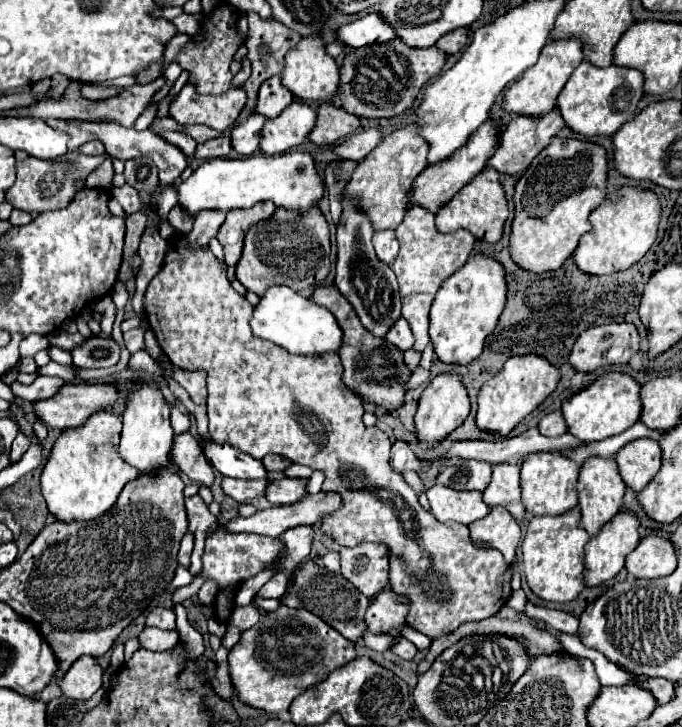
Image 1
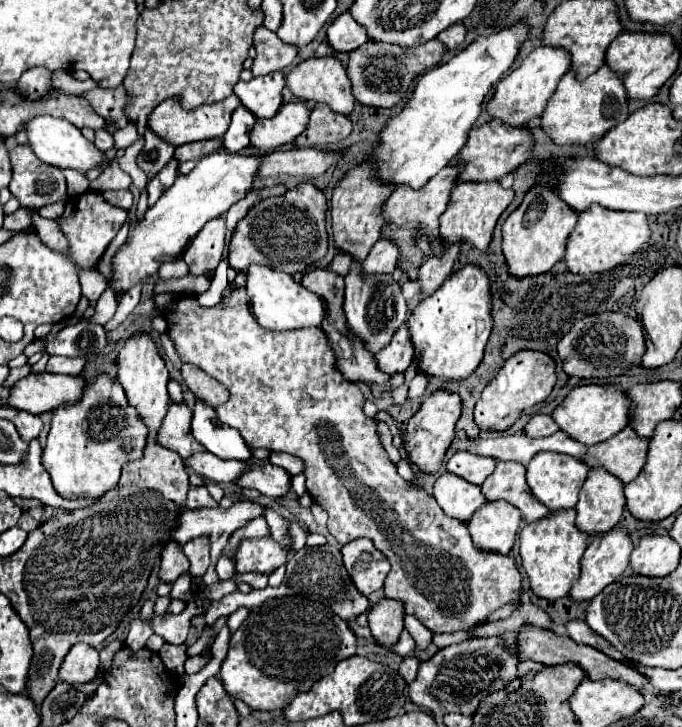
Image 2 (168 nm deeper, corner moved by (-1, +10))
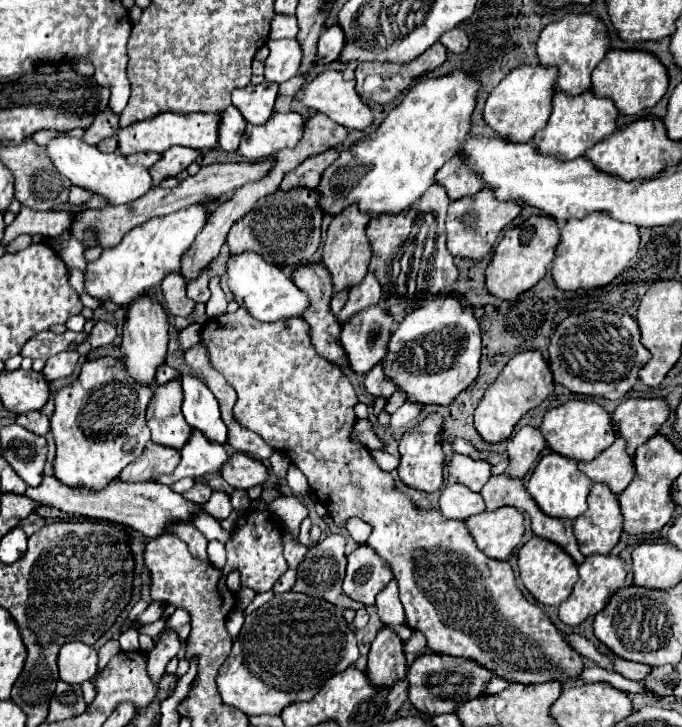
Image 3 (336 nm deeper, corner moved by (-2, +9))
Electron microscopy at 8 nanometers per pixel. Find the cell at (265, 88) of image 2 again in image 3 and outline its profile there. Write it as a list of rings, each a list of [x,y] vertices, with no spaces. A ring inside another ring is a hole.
[[[264,81],[260,85],[246,85],[244,89],[232,91],[232,105],[244,115],[248,123],[262,125],[272,117],[276,97],[278,85]]]

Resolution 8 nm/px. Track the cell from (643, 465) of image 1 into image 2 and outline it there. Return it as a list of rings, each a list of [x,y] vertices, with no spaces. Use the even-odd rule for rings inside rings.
[[[627,426],[611,440],[587,448],[581,460],[589,468],[601,466],[607,472],[611,472],[615,478],[619,478],[623,484],[629,484],[631,480],[635,480],[635,476],[641,472],[643,462],[647,460],[647,444],[649,440],[639,438]]]

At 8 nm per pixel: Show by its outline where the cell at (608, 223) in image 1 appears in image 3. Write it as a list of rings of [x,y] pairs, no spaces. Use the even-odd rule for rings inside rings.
[[[590,213],[582,219],[572,219],[562,227],[560,243],[556,247],[556,257],[552,261],[552,277],[556,285],[564,291],[594,289],[608,285],[638,253],[640,235],[638,227],[632,223],[620,223],[608,213]]]

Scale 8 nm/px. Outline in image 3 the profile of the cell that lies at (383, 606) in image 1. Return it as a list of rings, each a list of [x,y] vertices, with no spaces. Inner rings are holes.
[[[386,625],[378,631],[368,653],[368,677],[376,685],[392,687],[408,671],[406,657],[402,651],[402,639]]]

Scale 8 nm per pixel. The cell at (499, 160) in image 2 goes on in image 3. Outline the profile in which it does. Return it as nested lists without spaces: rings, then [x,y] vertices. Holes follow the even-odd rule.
[[[464,153],[456,155],[454,159],[450,159],[434,177],[436,183],[440,183],[448,197],[452,201],[460,199],[460,197],[466,197],[466,195],[476,195],[482,187],[484,187],[484,181],[480,181],[478,173],[472,173],[466,165],[466,157]]]

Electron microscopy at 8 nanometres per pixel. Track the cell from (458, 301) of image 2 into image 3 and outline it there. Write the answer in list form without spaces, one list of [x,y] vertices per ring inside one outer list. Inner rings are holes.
[[[440,293],[440,297],[434,297],[428,303],[428,307],[408,313],[392,333],[388,355],[384,359],[384,373],[398,383],[398,389],[408,393],[410,401],[422,405],[448,405],[478,377],[482,351],[480,335],[480,323],[464,297],[458,293]]]

